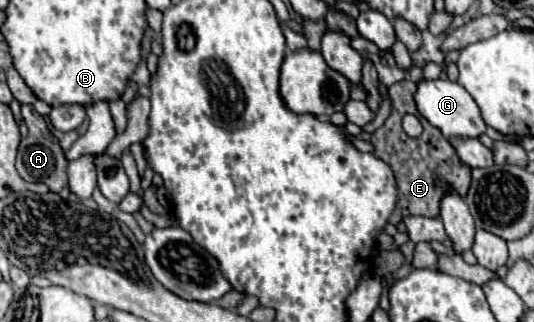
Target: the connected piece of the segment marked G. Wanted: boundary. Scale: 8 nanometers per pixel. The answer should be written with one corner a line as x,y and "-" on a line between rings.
420,78
418,84
416,84
414,102
416,102
418,112
430,124
440,128
446,138
454,138
454,136
462,136
462,138
474,136
474,138
478,138
486,130
486,124
482,120
482,114
478,112
478,106
474,104
474,98
460,84
456,84
448,78
436,78
436,80

